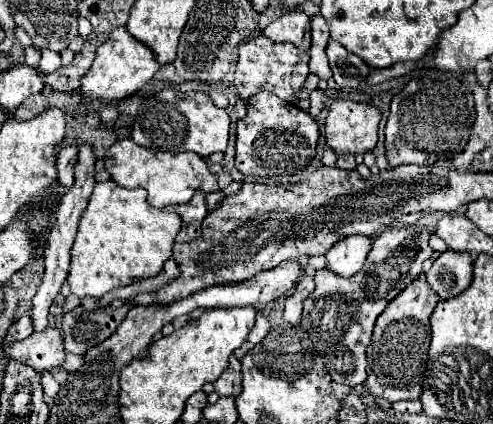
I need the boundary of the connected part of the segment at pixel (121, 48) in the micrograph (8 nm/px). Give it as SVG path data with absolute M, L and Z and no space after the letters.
M116 27L116 31L112 31L108 41L98 47L92 67L82 77L80 93L86 97L100 97L104 101L120 101L140 91L160 67L162 65L156 63L152 49L144 47L144 43L140 43L134 35L128 35L126 27Z

